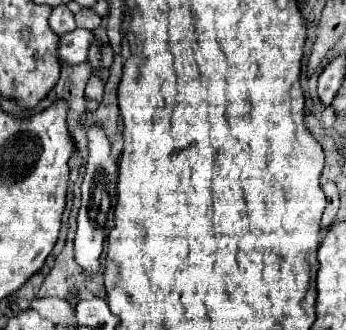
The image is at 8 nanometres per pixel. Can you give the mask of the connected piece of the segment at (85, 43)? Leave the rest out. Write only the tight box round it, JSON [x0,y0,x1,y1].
[59,29,93,63]

